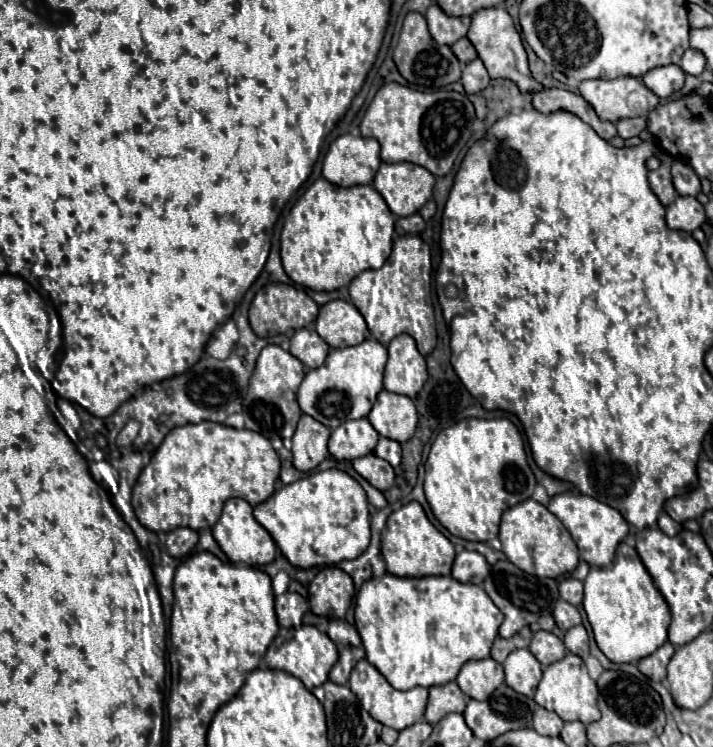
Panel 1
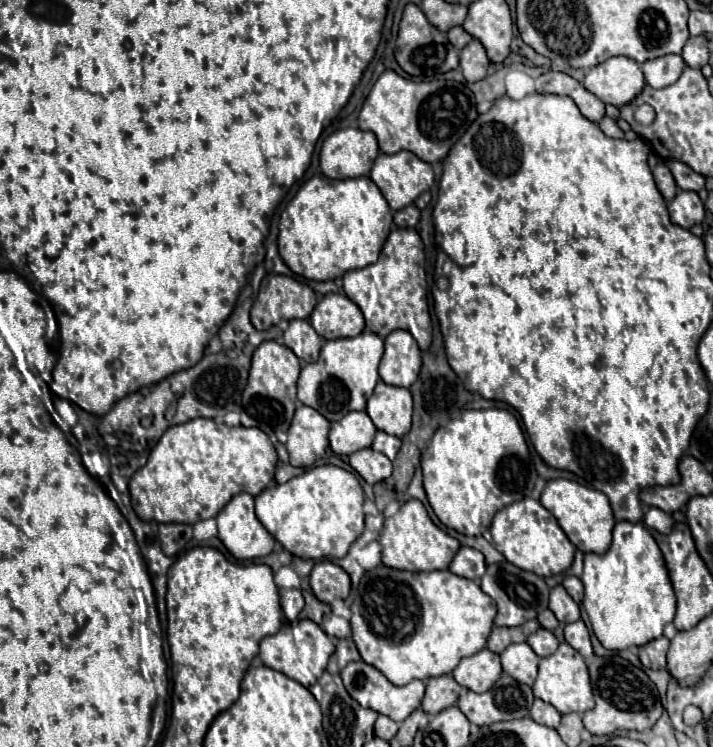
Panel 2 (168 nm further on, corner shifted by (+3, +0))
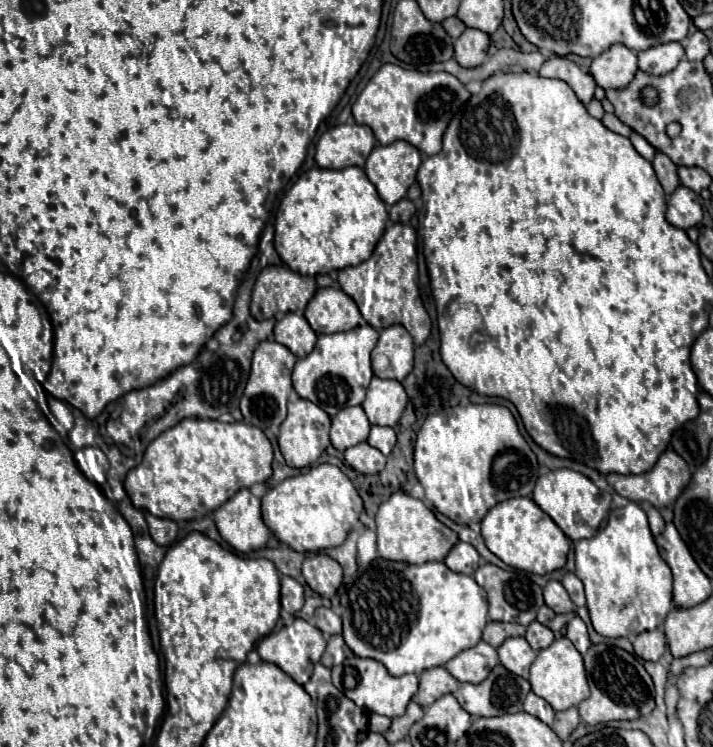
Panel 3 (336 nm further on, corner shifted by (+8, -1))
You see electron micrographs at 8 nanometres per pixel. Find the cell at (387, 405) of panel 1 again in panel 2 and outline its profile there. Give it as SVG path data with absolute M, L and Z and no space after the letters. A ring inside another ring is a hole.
M378 381L372 397L368 399L366 413L376 429L402 437L412 425L412 395L404 387L392 387Z

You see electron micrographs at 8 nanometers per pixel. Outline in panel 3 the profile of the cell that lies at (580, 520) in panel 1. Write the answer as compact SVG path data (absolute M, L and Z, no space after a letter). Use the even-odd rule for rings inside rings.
M561 468L561 470L549 470L547 474L539 476L535 490L533 490L533 500L545 510L553 522L565 532L567 538L571 540L581 540L581 538L591 538L597 534L599 524L607 516L611 508L611 494L597 488L587 476L581 472Z

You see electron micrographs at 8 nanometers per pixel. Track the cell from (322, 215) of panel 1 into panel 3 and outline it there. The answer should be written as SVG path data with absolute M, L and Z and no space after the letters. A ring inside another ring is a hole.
M311 168L299 176L279 206L275 250L291 270L303 276L319 276L367 260L383 236L387 222L387 206L363 168Z

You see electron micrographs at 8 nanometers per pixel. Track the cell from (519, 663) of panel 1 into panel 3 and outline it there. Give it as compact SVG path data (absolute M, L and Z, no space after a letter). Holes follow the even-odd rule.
M507 638L503 646L499 646L499 660L501 664L521 678L529 678L529 668L535 660L537 652L531 650L525 638Z

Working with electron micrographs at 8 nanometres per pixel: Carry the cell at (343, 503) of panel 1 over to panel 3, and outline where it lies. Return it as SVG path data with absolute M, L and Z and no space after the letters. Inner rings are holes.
M317 464L305 474L283 480L267 490L261 504L267 528L297 552L319 552L343 544L363 510L363 500L353 482L333 464Z

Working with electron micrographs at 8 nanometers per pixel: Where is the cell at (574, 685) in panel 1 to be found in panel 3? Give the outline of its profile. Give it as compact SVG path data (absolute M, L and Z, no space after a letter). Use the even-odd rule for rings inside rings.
M557 638L551 646L539 650L533 666L531 666L531 676L529 676L531 688L535 694L539 694L543 700L547 700L551 704L553 710L567 710L571 706L579 706L579 702L583 702L589 694L589 686L587 686L587 676L585 676L585 668L583 668L583 658L577 652L577 648L573 646L573 642L569 638Z

